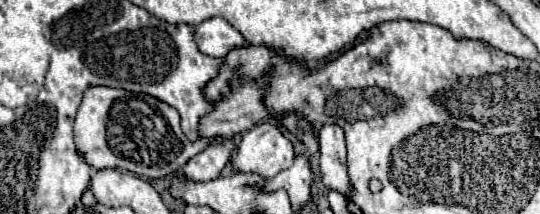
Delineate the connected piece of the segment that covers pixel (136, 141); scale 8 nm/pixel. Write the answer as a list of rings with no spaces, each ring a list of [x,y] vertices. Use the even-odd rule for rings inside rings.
[[[92,86],[76,114],[74,140],[86,164],[96,170],[120,168],[146,178],[166,178],[202,152],[212,138],[190,142],[180,128],[178,112],[150,94]]]

